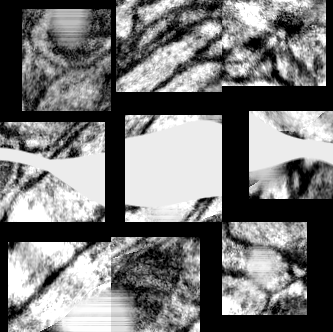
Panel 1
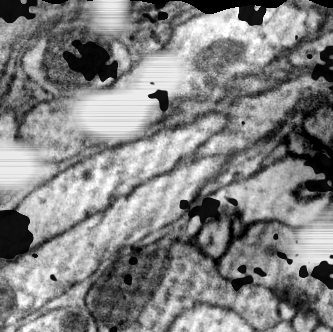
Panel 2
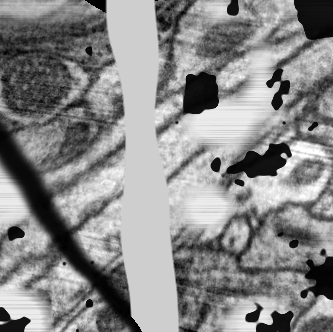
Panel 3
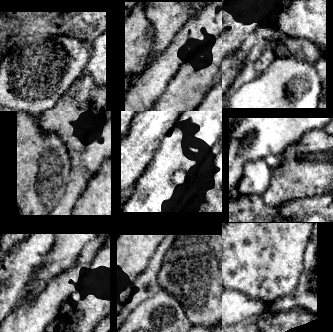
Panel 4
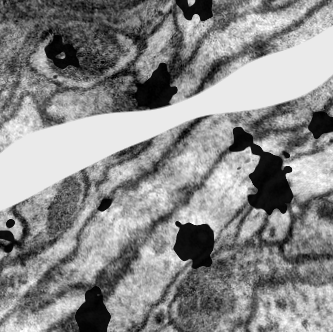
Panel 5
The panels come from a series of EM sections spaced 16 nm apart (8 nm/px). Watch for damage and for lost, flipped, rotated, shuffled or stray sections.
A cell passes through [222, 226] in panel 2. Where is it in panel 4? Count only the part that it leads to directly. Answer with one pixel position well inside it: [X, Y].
[257, 176]

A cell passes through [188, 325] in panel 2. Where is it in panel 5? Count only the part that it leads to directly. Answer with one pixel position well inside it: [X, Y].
[295, 321]

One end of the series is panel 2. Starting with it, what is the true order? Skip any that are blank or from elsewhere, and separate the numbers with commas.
2, 1, 3, 5, 4

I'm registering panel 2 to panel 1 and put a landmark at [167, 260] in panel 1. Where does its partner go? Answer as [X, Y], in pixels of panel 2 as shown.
[154, 261]

